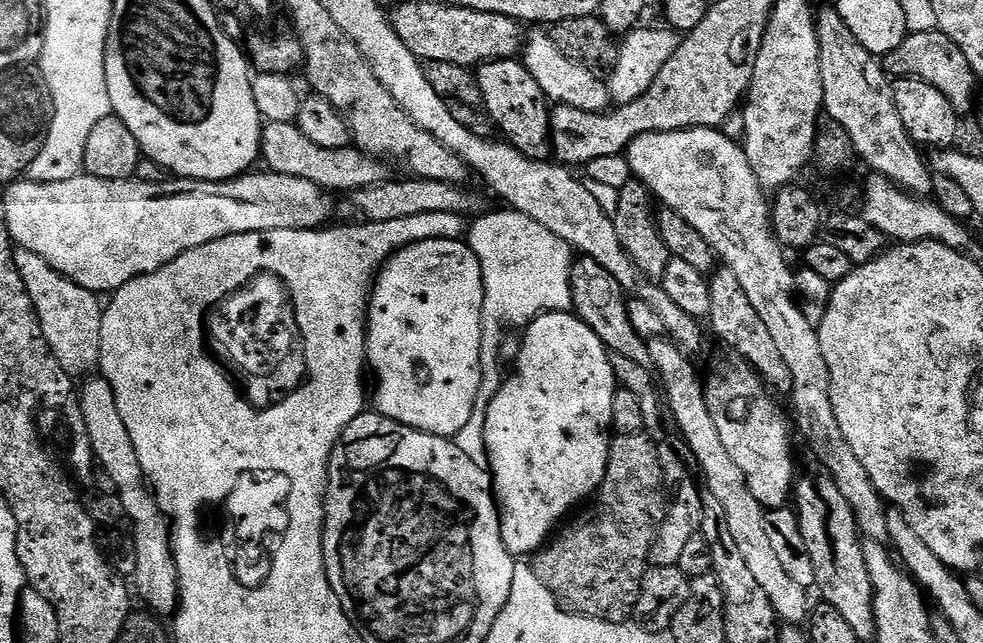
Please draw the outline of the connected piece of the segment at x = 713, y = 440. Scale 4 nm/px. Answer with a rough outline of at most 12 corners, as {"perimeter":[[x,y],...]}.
{"perimeter":[[671,339],[652,368],[707,491],[785,625],[807,625],[808,592],[788,573],[707,408],[702,378]]}

